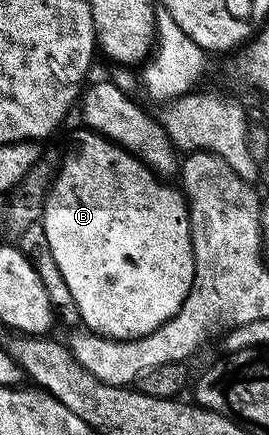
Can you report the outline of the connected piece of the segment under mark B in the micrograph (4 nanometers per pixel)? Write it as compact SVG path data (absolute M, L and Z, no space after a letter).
M84 126L70 140L71 148L65 149L62 158L62 169L54 184L49 185L50 201L46 209L41 209L40 223L44 226L44 234L48 234L48 246L52 250L52 258L56 258L56 266L60 266L60 274L64 274L64 282L68 282L68 290L72 290L72 298L76 298L76 306L80 306L82 324L95 336L106 336L110 340L135 340L141 336L152 334L168 318L172 318L180 310L184 298L194 281L194 255L192 254L192 238L190 237L190 206L185 196L176 192L175 185L158 176L146 164L143 164L131 152L120 145L107 140L98 132Z

